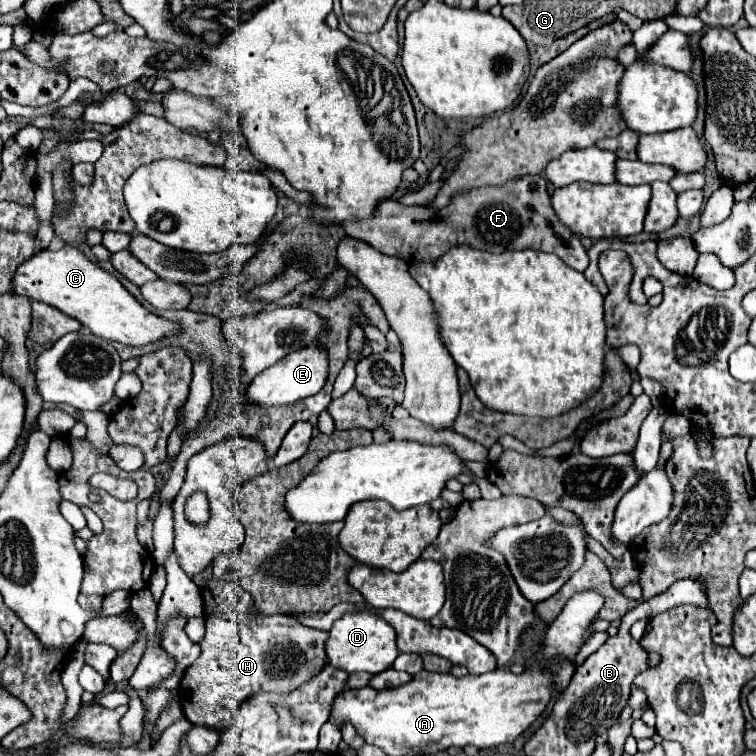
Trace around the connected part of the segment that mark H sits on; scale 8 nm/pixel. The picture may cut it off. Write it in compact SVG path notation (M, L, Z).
M210 579L208 585L202 589L204 595L204 615L206 615L206 633L200 641L200 657L184 671L180 681L178 697L184 711L184 717L192 725L206 725L218 731L228 729L232 725L232 717L236 717L236 709L248 697L256 693L272 691L272 693L290 693L300 685L308 683L312 675L326 665L326 651L324 643L328 639L326 631L310 629L288 615L270 615L270 617L252 617L252 597L240 585L232 581Z

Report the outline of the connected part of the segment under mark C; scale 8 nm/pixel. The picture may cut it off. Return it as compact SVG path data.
M64 245L60 251L38 251L18 267L12 283L18 295L58 307L106 341L142 347L180 333L180 325L144 309L112 273L100 269L74 245Z

